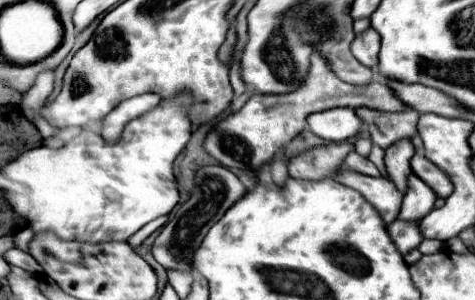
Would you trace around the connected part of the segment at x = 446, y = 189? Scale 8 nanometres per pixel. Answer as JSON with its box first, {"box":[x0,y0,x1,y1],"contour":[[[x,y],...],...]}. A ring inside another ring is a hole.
{"box":[411,155,453,197],"contour":[[[413,155],[411,159],[411,169],[413,173],[417,173],[417,177],[421,177],[439,197],[449,197],[453,191],[453,183],[451,179],[445,175],[445,171],[441,171],[435,163],[431,163],[427,157],[423,155]]]}

